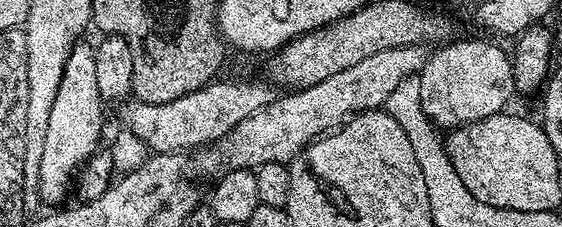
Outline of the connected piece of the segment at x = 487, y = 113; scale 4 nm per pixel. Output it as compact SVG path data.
M480 39L445 42L427 56L421 69L422 109L437 129L455 129L466 123L477 123L505 110L508 98L514 95L512 61L509 52L483 43Z

